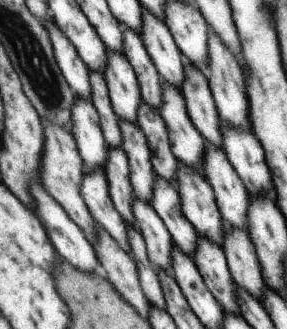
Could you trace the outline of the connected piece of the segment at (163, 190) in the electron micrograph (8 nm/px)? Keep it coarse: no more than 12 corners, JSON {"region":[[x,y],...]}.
{"region":[[159,174],[150,203],[194,258],[199,234],[179,189]]}

